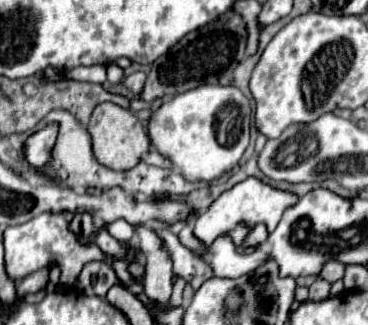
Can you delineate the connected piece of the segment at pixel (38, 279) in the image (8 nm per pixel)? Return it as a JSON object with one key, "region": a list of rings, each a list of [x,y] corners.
{"region":[[[48,268],[36,270],[18,284],[18,298],[22,298],[28,292],[40,292],[40,290],[48,288],[48,284],[50,284],[50,270]]]}

